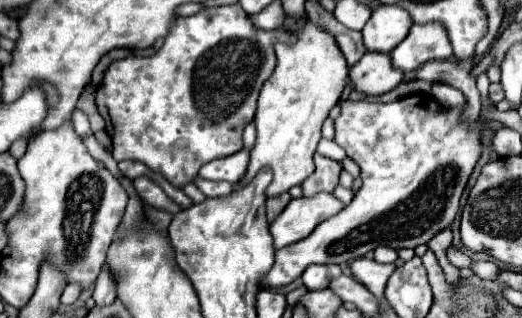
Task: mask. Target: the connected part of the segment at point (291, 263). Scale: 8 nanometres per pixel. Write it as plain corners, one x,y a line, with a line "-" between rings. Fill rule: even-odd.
412,94
390,104
366,102
366,100
346,100
342,102
342,112
336,118
336,144
346,150
346,156
360,166
362,188
354,194
354,200
336,216
324,220
308,238
276,250
276,262
272,270
262,280
262,286
284,286
294,282
310,264
342,264
360,258
378,246
390,248
416,248
428,244
438,232
446,230
460,206
460,196
468,184
468,178
482,156
482,132
486,122
480,116
472,124
464,124
464,106
446,108
440,106
428,94

